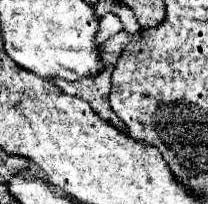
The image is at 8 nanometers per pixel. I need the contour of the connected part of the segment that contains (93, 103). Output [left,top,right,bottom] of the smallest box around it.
[54,65,126,133]

